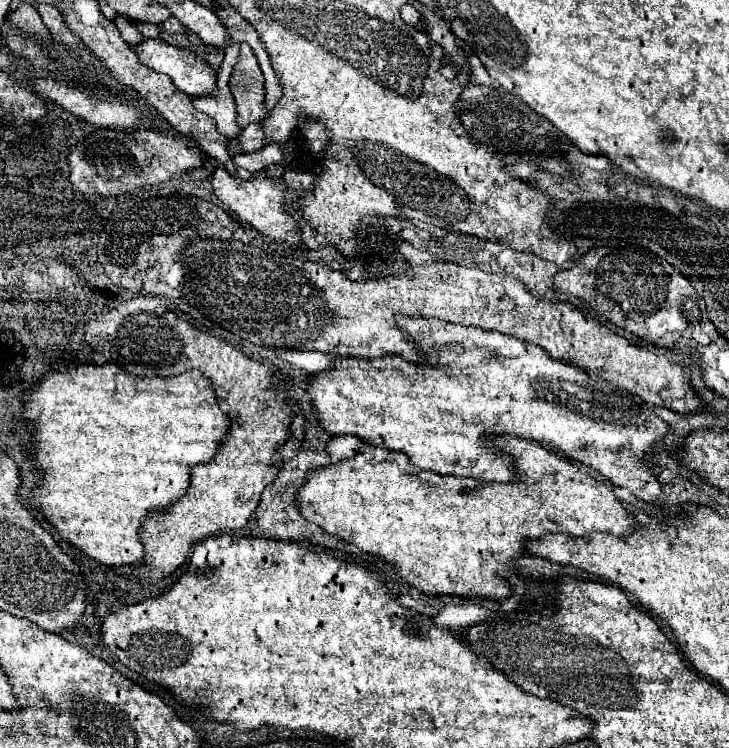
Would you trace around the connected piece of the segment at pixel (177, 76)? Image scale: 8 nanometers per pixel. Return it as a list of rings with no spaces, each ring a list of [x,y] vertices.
[[[145,39],[141,45],[135,47],[135,53],[141,63],[145,63],[153,71],[169,75],[175,87],[191,97],[207,97],[207,95],[213,95],[217,89],[217,71],[189,49],[173,47],[161,39]]]

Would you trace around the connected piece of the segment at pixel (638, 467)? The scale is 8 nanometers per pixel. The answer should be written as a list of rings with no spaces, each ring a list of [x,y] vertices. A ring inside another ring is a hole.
[[[399,319],[401,329],[429,353],[429,363],[417,365],[397,355],[381,359],[337,359],[339,367],[333,367],[327,373],[317,373],[309,387],[319,421],[329,433],[359,435],[365,443],[407,453],[413,465],[439,475],[475,479],[487,475],[487,481],[501,483],[517,481],[517,469],[513,457],[505,451],[497,451],[491,439],[497,435],[531,439],[562,451],[566,457],[591,468],[602,479],[629,489],[645,503],[659,503],[663,485],[645,465],[645,457],[655,443],[669,435],[669,425],[657,415],[649,415],[651,411],[637,395],[607,385],[607,381],[593,379],[583,369],[549,357],[545,349],[499,331],[483,331],[435,319]]]

